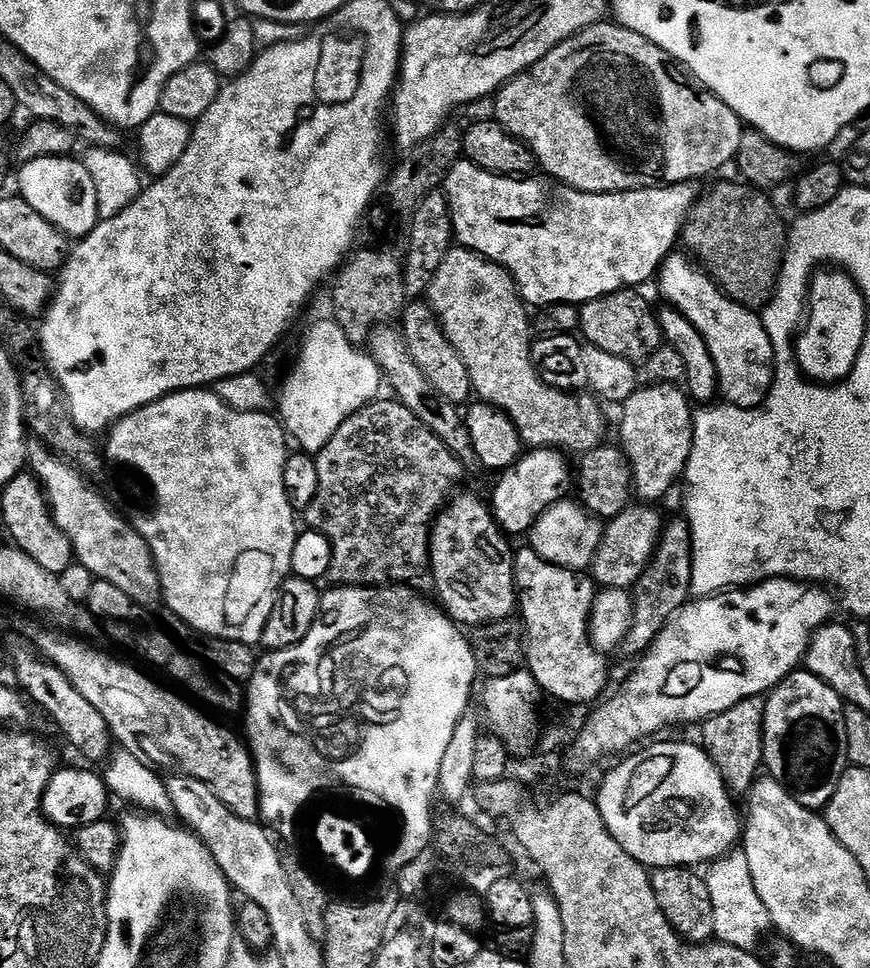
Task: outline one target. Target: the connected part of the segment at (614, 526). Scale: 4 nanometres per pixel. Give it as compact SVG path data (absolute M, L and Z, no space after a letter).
M629 506L623 512L607 521L603 525L600 545L596 547L596 552L592 555L590 565L591 579L603 589L625 588L631 589L636 581L649 567L654 553L658 548L658 541L661 539L662 521L655 512L655 507Z

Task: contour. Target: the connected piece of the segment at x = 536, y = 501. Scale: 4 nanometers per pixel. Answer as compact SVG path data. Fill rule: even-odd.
M553 447L528 450L510 468L499 473L500 481L492 492L490 513L499 525L501 533L509 537L523 537L532 523L552 504L565 495L564 487L570 484L570 464L564 461L565 455Z

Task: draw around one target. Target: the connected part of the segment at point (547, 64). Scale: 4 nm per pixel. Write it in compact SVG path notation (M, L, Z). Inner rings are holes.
M615 22L591 24L588 28L583 28L581 32L571 36L569 40L562 41L557 48L547 52L534 67L526 69L526 71L521 72L520 75L515 76L515 78L504 84L499 92L495 93L495 100L495 123L499 124L509 135L515 136L521 144L529 148L535 163L539 167L541 164L549 172L545 173L553 181L566 184L570 188L576 188L579 192L629 192L634 190L632 184L641 184L644 188L644 180L648 180L648 176L644 176L644 140L648 140L648 152L652 152L652 156L656 156L656 140L660 140L660 148L664 148L664 156L660 156L660 176L664 176L662 185L700 182L703 176L708 176L711 172L718 171L723 164L728 166L733 163L733 156L738 146L738 138L742 131L742 121L716 96L701 94L697 91L690 83L689 77L673 63L667 52L663 52L658 46L654 46L654 42L642 38L642 34L638 34L629 28L624 28ZM604 95L608 95L608 100L612 103L606 105L605 108L596 101L599 96Z

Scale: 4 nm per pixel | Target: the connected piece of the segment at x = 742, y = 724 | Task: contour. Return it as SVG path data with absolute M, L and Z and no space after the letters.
M753 698L738 702L738 706L730 706L730 710L711 716L699 725L698 731L704 739L702 747L729 789L738 788L741 792L747 791L757 779L756 771L761 771L762 731L760 732L760 723L763 720L766 720L764 705L759 699Z

